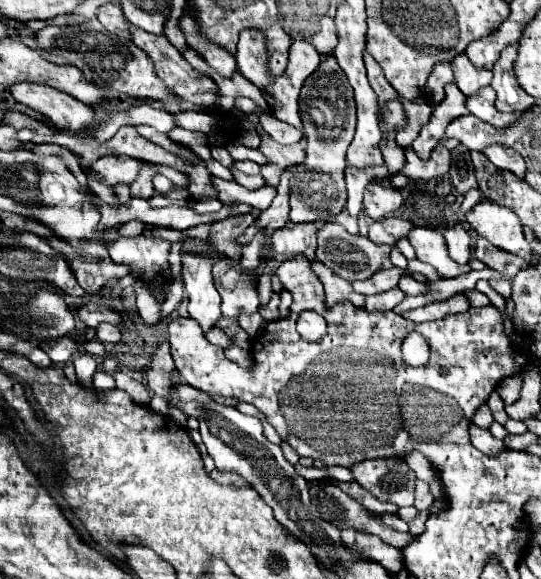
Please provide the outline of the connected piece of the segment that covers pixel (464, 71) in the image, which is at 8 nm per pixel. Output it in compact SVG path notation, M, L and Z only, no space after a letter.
M465 55L453 59L453 71L455 71L455 83L465 95L475 95L479 89L491 83L491 71L475 69Z

